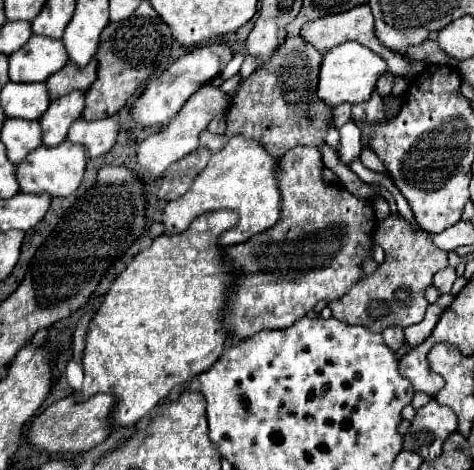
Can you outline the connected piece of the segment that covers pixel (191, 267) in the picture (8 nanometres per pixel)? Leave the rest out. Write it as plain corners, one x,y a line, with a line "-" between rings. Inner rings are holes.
224,210
200,214
198,218
192,220
190,228
186,228
184,232
172,234
172,236
162,234
162,236
154,238
154,242
150,244
150,248
140,250
140,252
132,258
132,262
126,266
126,270
112,282
112,286
110,286
110,290
106,292
106,296
104,296
104,300
102,300
98,312
94,314
94,318
92,318
90,324
88,324
86,338
84,338
84,352
82,352
84,384
82,384
82,390
74,390
74,392
70,394
74,400
82,402
82,400
88,400
88,398
92,398
92,396
96,396
96,394
110,394
110,396
114,396
114,406
112,406
112,410
110,410
108,424
114,426
114,428
126,428
126,426
136,424
136,422
138,422
140,418
144,418
150,410
154,410
154,408
158,406
158,402
164,400
164,398
170,394
170,390
172,390
174,386
186,384
188,380
192,380
194,376
202,374
204,370
208,370
208,368
218,360
218,356
222,354
222,348
224,348
224,340
228,338
226,330
220,328
218,320
220,320
220,316
222,316
222,306
224,306
224,302
226,302
226,292
228,292
226,288
230,286
230,282
234,280
234,276
232,276
232,272
224,266
222,254
220,254
222,248
216,244
216,240
218,240
218,236
220,236
224,230
228,230
232,224
236,224
236,220
238,220
238,216
236,216
234,212
224,212

